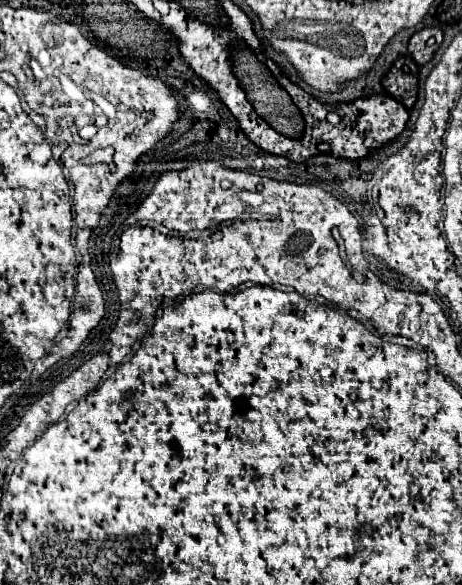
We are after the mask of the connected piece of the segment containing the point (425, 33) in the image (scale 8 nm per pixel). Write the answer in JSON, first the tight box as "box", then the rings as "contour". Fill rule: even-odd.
{"box":[408,28,443,66],"contour":[[[424,28],[420,32],[416,32],[412,38],[410,38],[410,44],[408,44],[408,50],[412,54],[412,58],[416,60],[418,66],[424,66],[426,62],[432,60],[432,56],[436,54],[438,50],[438,44],[442,44],[443,32],[440,28]],[[430,38],[436,38],[436,44],[429,46],[426,44]]]}

